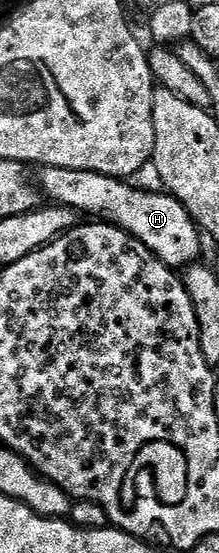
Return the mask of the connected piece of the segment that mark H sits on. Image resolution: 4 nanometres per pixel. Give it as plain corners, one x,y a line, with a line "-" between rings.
42,167
39,174
40,190
44,198
45,195
49,198
46,200
50,204
70,207
74,213
96,217
120,227
128,235
147,245
147,249
151,249
151,253
155,253
155,257
159,257
159,261
163,261
168,267
184,269
192,266
201,257
203,237
200,228
174,195
162,193
160,190
136,191
132,182
79,169

